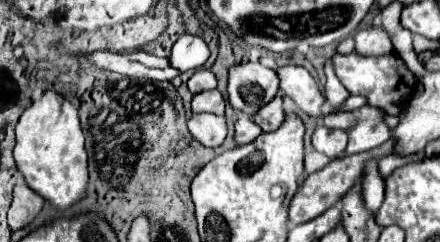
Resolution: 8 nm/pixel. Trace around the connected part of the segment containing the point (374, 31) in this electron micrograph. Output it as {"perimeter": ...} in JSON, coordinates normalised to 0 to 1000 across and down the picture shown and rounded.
{"perimeter":[[[845,99],[832,124],[809,132],[805,149],[809,165],[809,215],[814,223],[832,223],[832,231],[855,231],[855,223],[882,223],[891,215],[891,182],[882,140],[873,132],[873,116]]]}

